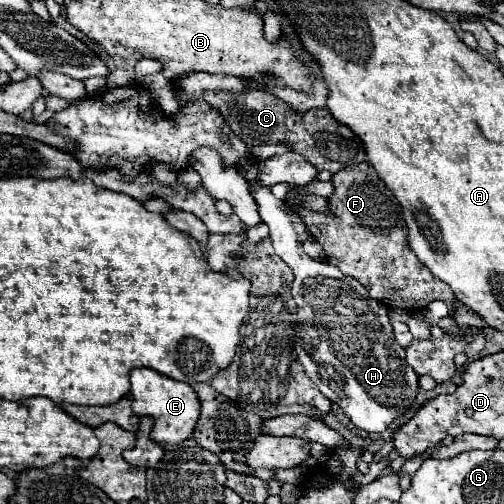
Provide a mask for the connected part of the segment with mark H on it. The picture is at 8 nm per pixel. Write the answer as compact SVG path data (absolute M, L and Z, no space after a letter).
M258 188L252 194L270 228L276 254L294 272L292 296L298 306L294 344L308 378L350 416L356 428L384 432L396 416L410 408L418 390L418 374L406 362L404 348L394 340L388 308L370 298L358 280L344 276L332 264L312 260L302 250L302 242L310 236L306 224L282 200L274 198L270 188Z

